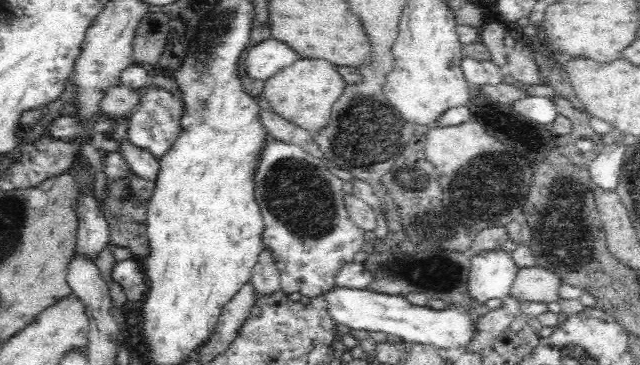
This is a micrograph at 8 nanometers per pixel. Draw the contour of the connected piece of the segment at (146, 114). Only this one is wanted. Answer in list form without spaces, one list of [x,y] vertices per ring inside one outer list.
[[[147,84],[147,86],[141,88],[129,88],[132,89],[132,93],[136,96],[138,100],[138,105],[128,114],[125,118],[125,125],[127,128],[127,138],[139,148],[144,148],[148,150],[153,156],[159,158],[163,156],[168,148],[177,140],[181,130],[181,116],[183,112],[187,110],[187,103],[185,103],[185,93],[174,94],[169,92],[167,88],[163,86],[155,86],[155,84]]]

